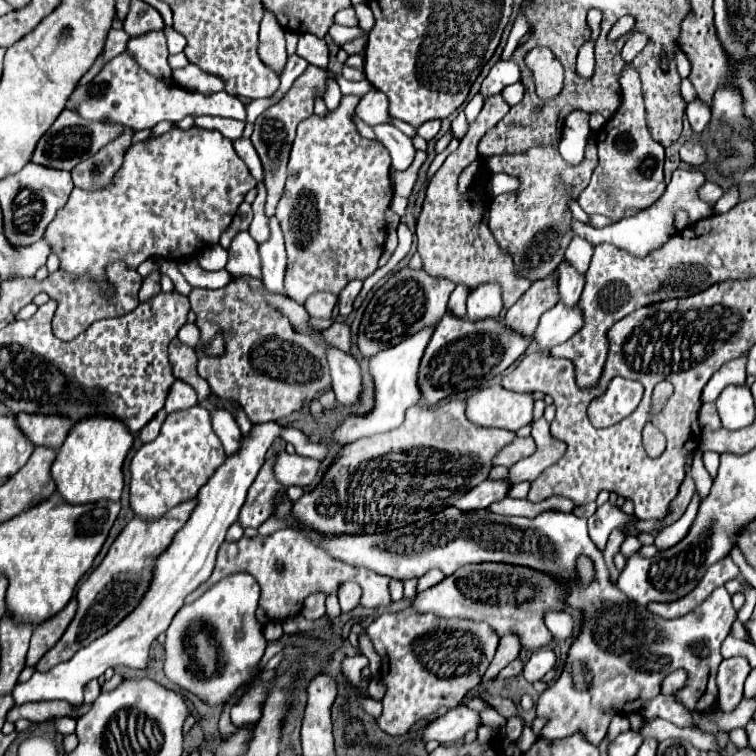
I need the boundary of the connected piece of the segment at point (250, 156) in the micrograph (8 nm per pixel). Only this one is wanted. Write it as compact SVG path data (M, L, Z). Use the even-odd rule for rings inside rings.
M238 138L238 140L234 142L234 148L236 148L238 156L240 156L240 158L246 162L246 166L250 168L252 176L254 176L258 182L262 182L264 170L262 170L262 162L258 160L258 154L254 152L252 142L250 142L250 140L246 140L246 138Z

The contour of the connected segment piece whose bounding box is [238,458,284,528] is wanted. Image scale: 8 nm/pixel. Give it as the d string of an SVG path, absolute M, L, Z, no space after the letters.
M268 458L256 476L254 484L248 490L248 498L238 514L238 522L242 528L258 528L266 518L270 518L274 510L274 496L284 492L284 486L276 482L272 474L274 458Z

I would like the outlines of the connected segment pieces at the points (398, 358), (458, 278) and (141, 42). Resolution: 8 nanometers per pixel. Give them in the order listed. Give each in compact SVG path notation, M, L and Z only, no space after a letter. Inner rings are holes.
M434 326L414 334L412 338L404 340L402 344L392 346L388 350L382 350L376 356L370 358L368 368L370 368L370 376L374 380L374 406L372 406L370 412L366 412L362 416L358 416L358 414L346 416L330 432L330 442L332 444L348 444L348 442L354 442L354 440L364 438L364 436L374 436L374 434L380 434L380 432L388 432L388 430L398 428L402 424L404 412L420 400L420 390L418 390L418 384L416 384L416 372L418 372L420 358L424 354L424 348L426 348L432 332L434 332Z
M500 94L488 98L484 102L484 108L480 116L470 124L468 134L462 138L458 150L454 150L440 170L434 174L434 178L428 184L426 200L422 214L416 224L416 236L418 236L418 254L422 258L424 270L434 278L446 278L454 284L466 284L468 290L474 289L485 283L498 284L502 288L502 304L504 310L508 310L528 288L530 282L526 278L518 278L514 274L514 266L510 255L502 252L488 228L488 200L482 194L480 188L472 188L468 194L458 194L456 182L458 174L476 158L480 158L476 146L480 138L496 126L506 114L510 106L502 100ZM502 256L502 260L498 260Z
M146 32L142 36L130 38L126 52L144 68L148 74L160 78L166 86L174 86L172 68L168 64L168 48L164 32Z

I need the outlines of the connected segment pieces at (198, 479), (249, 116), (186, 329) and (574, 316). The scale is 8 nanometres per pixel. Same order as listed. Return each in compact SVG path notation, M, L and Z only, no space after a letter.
M194 406L186 412L168 414L158 438L144 444L130 462L130 508L142 520L158 520L170 508L195 497L210 478L210 466L222 464L224 458L222 442L210 426L210 412L206 408Z
M252 100L252 102L248 102L246 104L246 122L252 124L260 116L260 112L266 110L270 104L272 104L270 100Z
M184 324L178 332L178 340L184 342L186 346L198 350L200 348L200 330L196 324Z
M556 304L554 308L542 314L532 340L540 346L540 350L550 350L566 342L574 332L580 330L580 326L582 326L582 312L578 306L566 308L562 304Z

